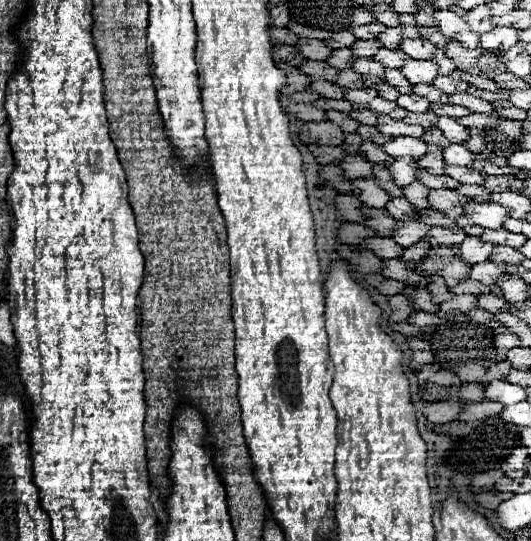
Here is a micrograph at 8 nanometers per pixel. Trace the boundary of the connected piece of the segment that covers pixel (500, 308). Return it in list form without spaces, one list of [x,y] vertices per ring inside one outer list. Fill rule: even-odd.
[[[477,295],[477,301],[481,309],[487,309],[491,313],[505,313],[511,307],[511,303],[505,297],[497,297],[497,295]]]

